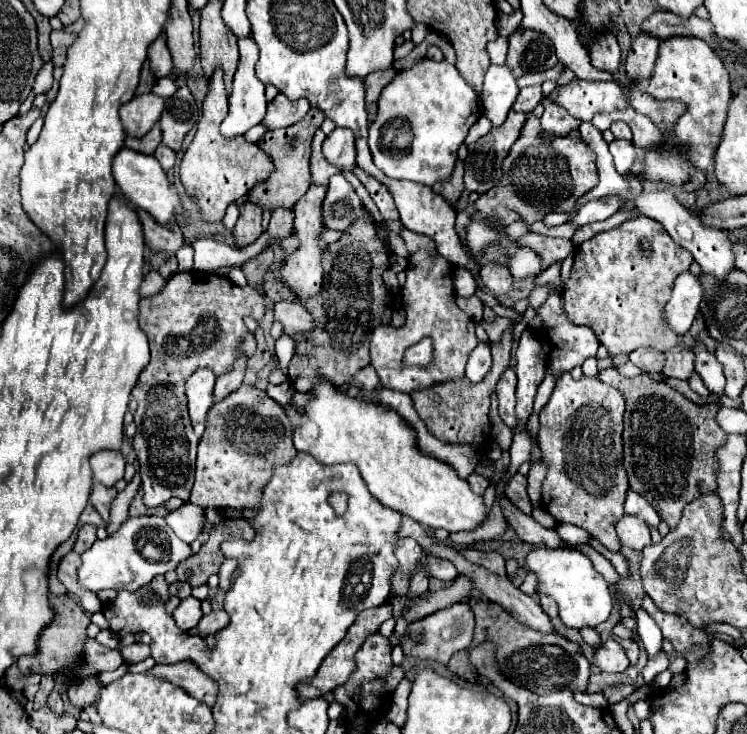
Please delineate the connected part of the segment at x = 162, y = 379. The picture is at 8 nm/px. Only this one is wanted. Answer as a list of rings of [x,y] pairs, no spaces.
[[[176,272],[164,284],[164,288],[148,298],[140,300],[140,316],[142,328],[150,340],[150,364],[138,378],[138,384],[132,390],[132,396],[138,400],[138,410],[134,414],[134,422],[138,432],[132,440],[142,474],[142,502],[146,508],[156,508],[168,502],[172,496],[188,502],[190,490],[194,484],[194,462],[196,462],[196,446],[198,438],[192,430],[190,416],[188,416],[188,400],[184,394],[184,384],[190,374],[198,368],[210,368],[216,376],[230,372],[234,362],[238,360],[240,352],[246,358],[256,354],[256,338],[246,328],[244,316],[252,316],[256,322],[264,320],[264,298],[252,286],[236,286],[226,276],[208,274],[208,272]]]

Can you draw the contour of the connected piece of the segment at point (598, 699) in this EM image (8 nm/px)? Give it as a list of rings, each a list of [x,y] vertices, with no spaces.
[[[574,692],[574,698],[576,698],[580,704],[584,704],[584,706],[600,706],[600,708],[606,708],[606,706],[608,706],[602,694],[588,694],[588,692],[582,694],[582,692]]]

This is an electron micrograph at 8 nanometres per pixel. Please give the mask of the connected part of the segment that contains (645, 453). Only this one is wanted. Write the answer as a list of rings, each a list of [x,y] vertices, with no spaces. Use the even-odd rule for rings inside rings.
[[[614,368],[600,370],[600,380],[622,392],[626,398],[628,424],[624,424],[624,466],[630,488],[642,494],[660,514],[660,518],[674,528],[686,504],[702,494],[712,494],[712,448],[724,440],[724,430],[716,422],[722,404],[696,404],[684,394],[664,382],[652,380],[648,374],[624,378]]]

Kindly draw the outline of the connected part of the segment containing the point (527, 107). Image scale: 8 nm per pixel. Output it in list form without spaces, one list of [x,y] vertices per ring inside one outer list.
[[[530,86],[530,88],[522,88],[520,94],[518,94],[518,100],[514,102],[512,110],[514,112],[524,112],[524,114],[530,114],[538,102],[542,100],[542,90],[540,86]]]

